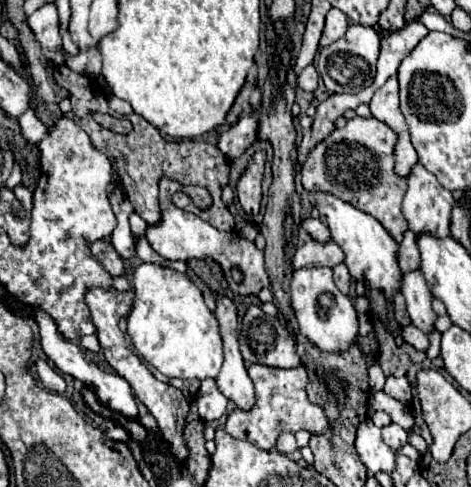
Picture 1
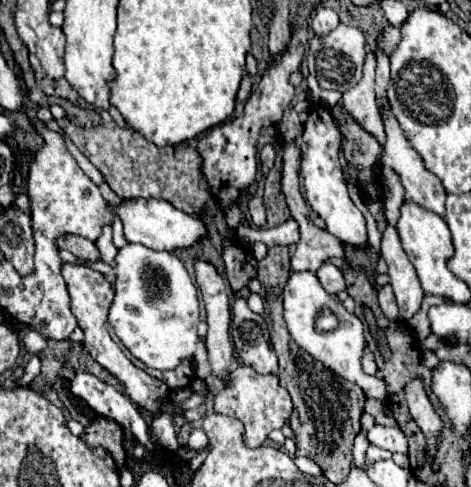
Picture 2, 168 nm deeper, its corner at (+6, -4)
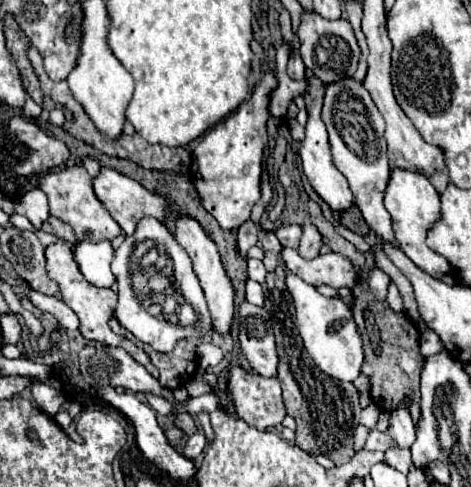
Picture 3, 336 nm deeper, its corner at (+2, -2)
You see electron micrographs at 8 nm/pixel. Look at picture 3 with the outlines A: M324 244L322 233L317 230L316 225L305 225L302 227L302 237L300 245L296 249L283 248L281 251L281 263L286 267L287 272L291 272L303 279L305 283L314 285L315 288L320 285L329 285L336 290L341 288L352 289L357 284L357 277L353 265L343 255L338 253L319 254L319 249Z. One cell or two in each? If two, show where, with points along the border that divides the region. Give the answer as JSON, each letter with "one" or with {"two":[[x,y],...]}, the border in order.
{"A":{"two":[[296,250],[307,259],[320,254]]}}

